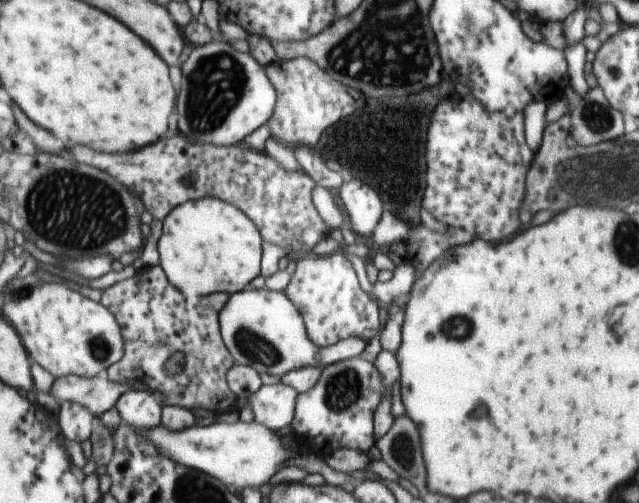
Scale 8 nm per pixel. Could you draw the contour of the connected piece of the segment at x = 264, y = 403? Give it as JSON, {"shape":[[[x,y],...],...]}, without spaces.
{"shape":[[[279,381],[277,384],[265,382],[253,396],[247,400],[238,400],[238,410],[248,405],[255,422],[271,430],[281,430],[289,426],[296,417],[296,402],[300,392]]]}

